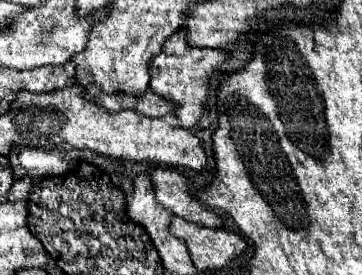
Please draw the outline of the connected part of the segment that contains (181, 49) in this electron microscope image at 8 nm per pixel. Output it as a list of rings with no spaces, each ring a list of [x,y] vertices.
[[[176,31],[168,43],[164,43],[162,51],[150,61],[150,89],[164,97],[166,101],[176,105],[176,117],[180,127],[190,129],[202,117],[206,107],[206,85],[208,77],[214,69],[218,69],[226,61],[222,51],[194,51],[194,47],[186,45],[186,33]]]

